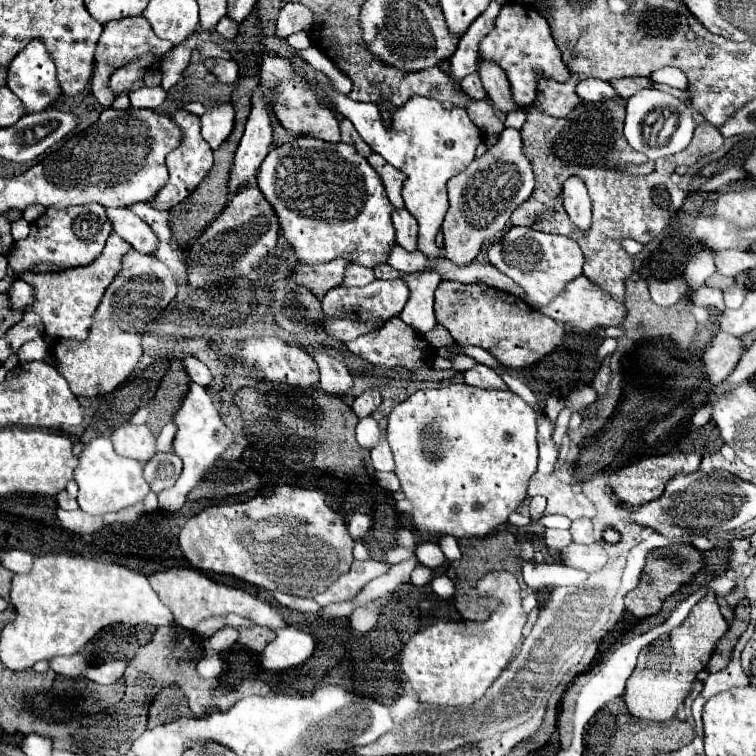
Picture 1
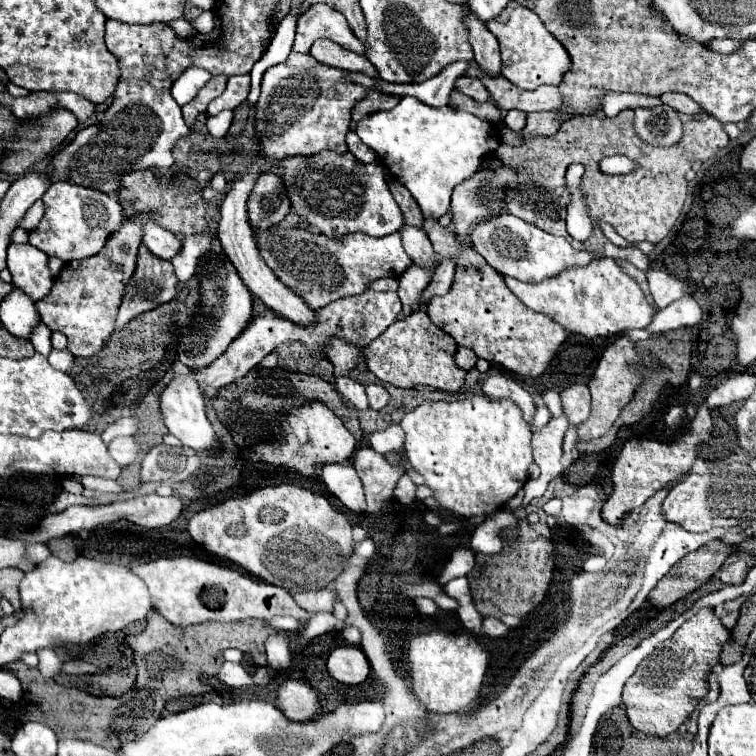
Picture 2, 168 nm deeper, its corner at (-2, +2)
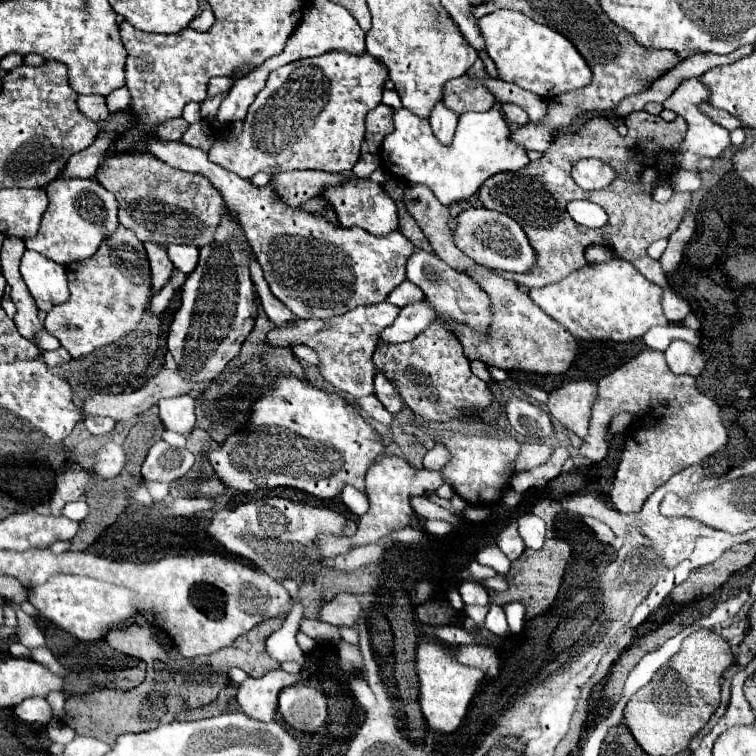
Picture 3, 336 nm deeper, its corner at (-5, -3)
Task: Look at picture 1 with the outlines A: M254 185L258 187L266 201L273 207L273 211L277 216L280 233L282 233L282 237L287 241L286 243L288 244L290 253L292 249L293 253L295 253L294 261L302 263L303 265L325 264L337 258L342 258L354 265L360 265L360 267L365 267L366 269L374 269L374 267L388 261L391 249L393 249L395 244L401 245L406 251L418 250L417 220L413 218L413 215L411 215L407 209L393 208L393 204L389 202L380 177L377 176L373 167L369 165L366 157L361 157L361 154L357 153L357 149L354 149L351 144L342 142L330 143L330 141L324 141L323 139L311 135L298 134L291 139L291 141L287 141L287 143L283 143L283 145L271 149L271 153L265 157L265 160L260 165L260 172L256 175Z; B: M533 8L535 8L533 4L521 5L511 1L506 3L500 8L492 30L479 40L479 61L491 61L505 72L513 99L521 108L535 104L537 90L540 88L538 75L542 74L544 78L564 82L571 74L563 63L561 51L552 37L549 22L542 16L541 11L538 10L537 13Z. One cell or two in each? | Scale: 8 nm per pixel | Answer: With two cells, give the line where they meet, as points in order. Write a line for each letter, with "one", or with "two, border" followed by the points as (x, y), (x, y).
A: two, border (394, 208), (390, 217), (396, 243)
B: one

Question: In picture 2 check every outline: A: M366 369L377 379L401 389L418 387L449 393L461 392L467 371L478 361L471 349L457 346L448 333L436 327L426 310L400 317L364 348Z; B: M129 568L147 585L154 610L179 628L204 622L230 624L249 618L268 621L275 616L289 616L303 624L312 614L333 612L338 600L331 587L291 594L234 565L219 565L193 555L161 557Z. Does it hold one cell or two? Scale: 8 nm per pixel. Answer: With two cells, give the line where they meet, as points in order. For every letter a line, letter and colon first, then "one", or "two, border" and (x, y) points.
A: two, border (458, 346), (454, 352), (454, 361), (466, 371)
B: two, border (292, 594), (292, 599), (311, 614)

